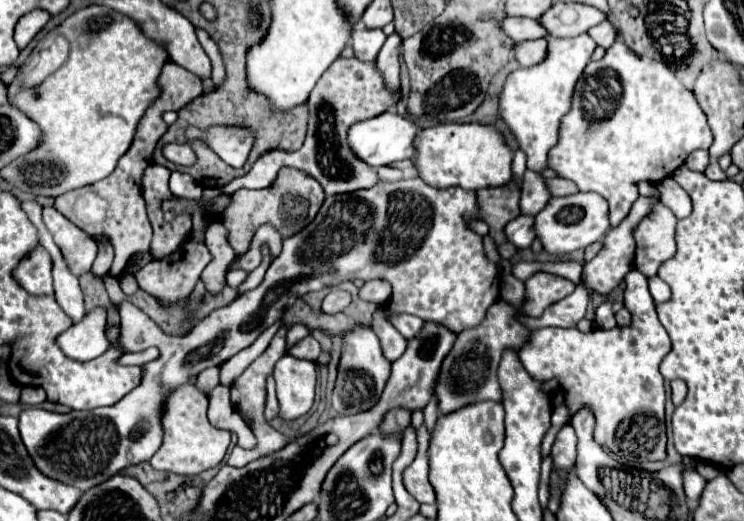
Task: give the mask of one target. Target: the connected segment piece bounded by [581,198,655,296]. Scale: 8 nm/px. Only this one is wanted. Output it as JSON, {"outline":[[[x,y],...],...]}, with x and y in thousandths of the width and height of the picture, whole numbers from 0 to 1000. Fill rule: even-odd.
{"outline":[[[856,380],[845,415],[824,441],[816,445],[813,461],[810,461],[810,476],[808,484],[784,511],[784,526],[781,526],[781,545],[794,557],[794,560],[802,560],[802,564],[821,564],[840,534],[843,522],[848,522],[853,511],[851,511],[851,484],[853,484],[853,461],[851,461],[851,438],[853,430],[872,407],[872,399],[880,392],[878,380]]]}

